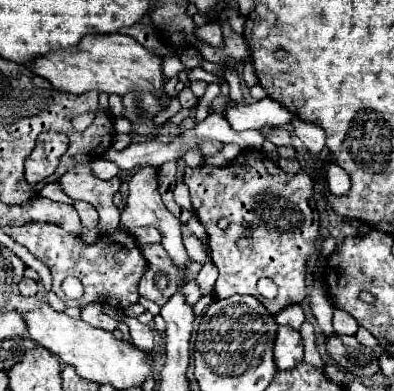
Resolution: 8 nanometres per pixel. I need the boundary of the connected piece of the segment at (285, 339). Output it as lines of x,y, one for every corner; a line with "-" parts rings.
278,327
274,341
274,363
278,369
292,369
302,361
304,347
300,333
288,327

